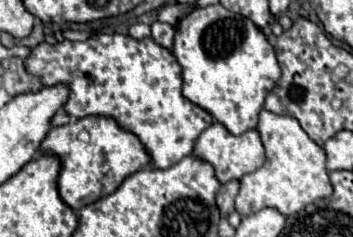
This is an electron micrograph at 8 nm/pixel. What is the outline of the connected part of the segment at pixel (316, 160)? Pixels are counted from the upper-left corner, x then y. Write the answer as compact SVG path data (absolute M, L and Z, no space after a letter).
M263 109L259 113L257 131L261 135L267 159L263 167L243 175L239 181L241 189L235 197L235 209L241 217L253 215L265 207L273 207L287 217L301 211L315 199L323 199L333 193L325 171L325 151L307 137L295 117L275 115Z

